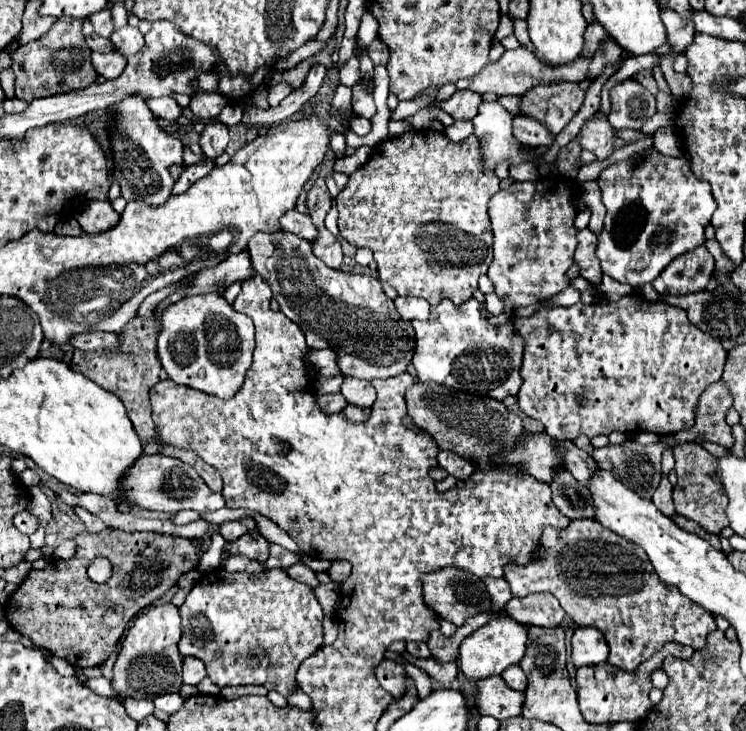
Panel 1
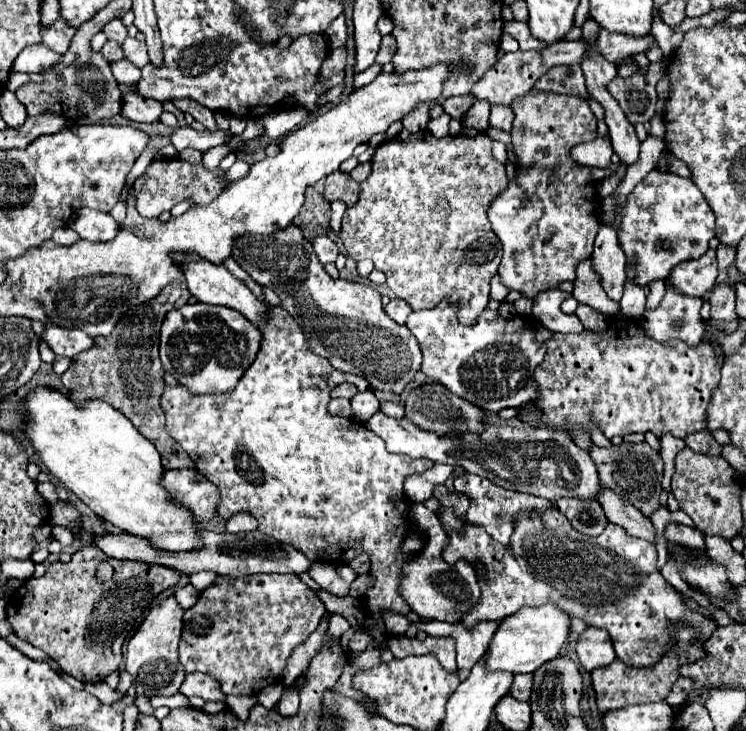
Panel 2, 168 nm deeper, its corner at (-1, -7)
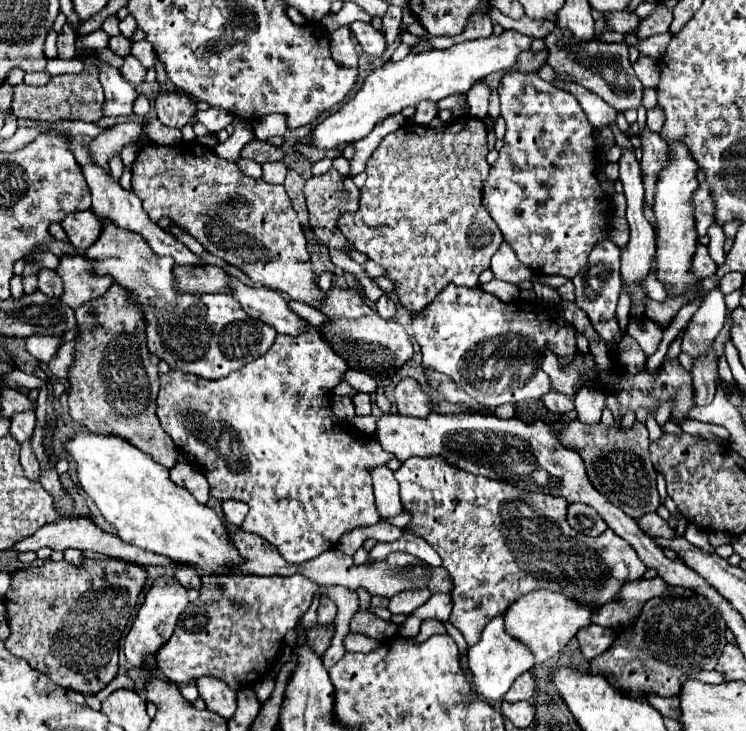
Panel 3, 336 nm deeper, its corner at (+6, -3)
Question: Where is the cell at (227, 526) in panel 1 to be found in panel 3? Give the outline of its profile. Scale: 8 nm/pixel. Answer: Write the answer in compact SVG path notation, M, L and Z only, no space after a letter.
M225 501L223 503L223 515L225 515L225 521L235 525L235 527L241 527L243 519L247 517L247 505L243 501Z

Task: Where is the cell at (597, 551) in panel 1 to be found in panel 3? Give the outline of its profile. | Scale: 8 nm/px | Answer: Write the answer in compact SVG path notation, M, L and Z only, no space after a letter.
M411 457L395 471L395 479L401 485L403 507L413 513L407 527L421 535L439 553L443 567L453 577L453 611L449 621L463 633L469 647L479 641L481 629L485 629L493 617L503 615L513 601L535 589L557 591L587 607L599 607L615 601L625 583L643 579L647 571L635 549L611 529L599 537L573 533L567 519L555 515L555 509L567 509L569 505L561 497L523 491L503 481L459 471L445 463L443 457Z

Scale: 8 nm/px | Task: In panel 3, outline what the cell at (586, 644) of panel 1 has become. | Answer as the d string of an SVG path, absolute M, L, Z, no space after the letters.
M587 625L579 629L577 641L579 641L579 649L583 657L593 659L611 647L611 643L615 641L615 631L601 627L601 625Z

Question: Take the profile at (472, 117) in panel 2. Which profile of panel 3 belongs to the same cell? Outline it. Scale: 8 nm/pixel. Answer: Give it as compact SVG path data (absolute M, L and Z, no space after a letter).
M477 83L477 85L473 85L473 89L467 91L467 105L469 105L469 115L471 117L477 117L477 119L487 117L489 95L491 95L491 91L483 83Z

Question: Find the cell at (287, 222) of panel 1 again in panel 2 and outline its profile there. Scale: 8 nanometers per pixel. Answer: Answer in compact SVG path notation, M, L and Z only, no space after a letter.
M326 235L316 237L316 239L312 241L312 245L314 245L314 251L316 251L318 259L320 259L324 265L326 265L326 263L336 261L336 259L338 259L338 255L340 255L338 245L336 245L330 237L326 237Z

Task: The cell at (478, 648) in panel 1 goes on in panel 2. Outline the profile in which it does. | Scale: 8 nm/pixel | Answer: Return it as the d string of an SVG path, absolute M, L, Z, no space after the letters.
M540 605L540 607L524 607L512 617L506 617L496 633L492 643L488 645L488 661L486 667L492 671L512 671L512 673L534 673L552 657L558 657L562 645L570 635L570 617L558 605Z

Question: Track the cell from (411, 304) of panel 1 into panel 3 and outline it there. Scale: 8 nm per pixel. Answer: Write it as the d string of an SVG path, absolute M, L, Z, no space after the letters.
M383 295L383 297L375 303L375 307L377 307L377 313L379 313L383 319L393 319L393 317L395 317L397 307L395 307L395 301L393 301L389 295Z

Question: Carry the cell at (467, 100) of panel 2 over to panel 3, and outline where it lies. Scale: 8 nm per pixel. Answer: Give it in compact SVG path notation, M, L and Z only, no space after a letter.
M421 101L421 103L417 105L417 113L415 113L413 119L415 119L417 125L427 127L427 125L431 123L431 119L437 117L437 113L439 113L439 107L437 107L435 101Z

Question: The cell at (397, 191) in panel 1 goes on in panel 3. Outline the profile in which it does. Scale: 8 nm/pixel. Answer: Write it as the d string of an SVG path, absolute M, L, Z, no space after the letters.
M461 117L443 133L405 123L395 133L389 133L369 157L359 209L355 213L343 213L337 219L337 227L345 235L349 247L365 253L387 271L387 277L395 283L397 299L405 309L421 311L447 283L477 287L477 277L489 269L491 257L503 243L501 231L481 205L483 181L491 169L487 153L485 123L473 117Z

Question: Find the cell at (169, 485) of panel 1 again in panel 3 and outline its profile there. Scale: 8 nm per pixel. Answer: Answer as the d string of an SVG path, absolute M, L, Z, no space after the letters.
M177 463L171 471L171 481L185 487L199 503L207 503L209 499L209 483L205 481L205 475L193 467L193 465L185 465L185 463Z

